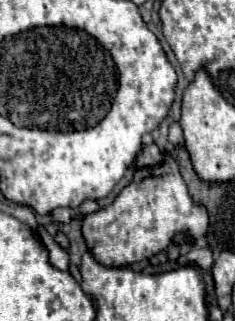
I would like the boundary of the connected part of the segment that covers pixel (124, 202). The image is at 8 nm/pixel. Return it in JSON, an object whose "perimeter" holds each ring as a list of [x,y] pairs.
{"perimeter":[[[166,154],[164,164],[138,170],[134,180],[116,196],[110,206],[86,214],[82,224],[82,234],[88,248],[92,254],[96,254],[98,262],[104,262],[104,266],[126,266],[152,258],[168,248],[176,232],[188,232],[200,240],[204,238],[206,230],[208,212],[200,210],[200,206],[192,202],[178,172],[178,164],[170,154]]]}

